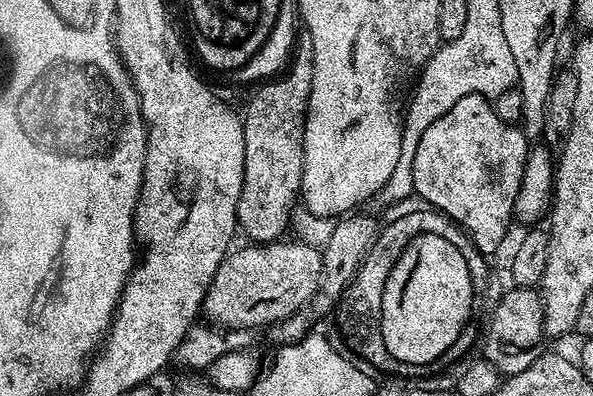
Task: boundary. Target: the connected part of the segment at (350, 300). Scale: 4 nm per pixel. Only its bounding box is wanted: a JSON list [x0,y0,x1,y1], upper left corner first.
[335,209,475,371]

